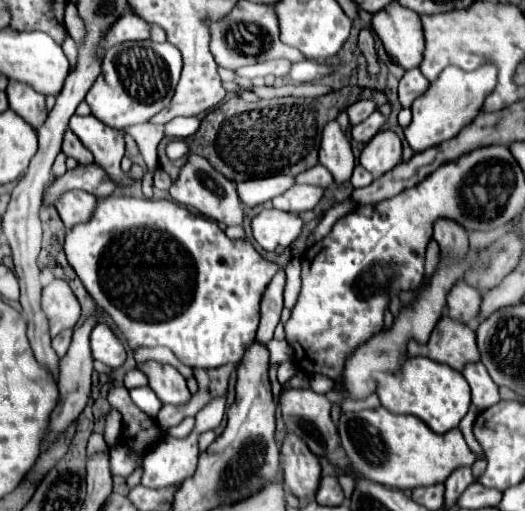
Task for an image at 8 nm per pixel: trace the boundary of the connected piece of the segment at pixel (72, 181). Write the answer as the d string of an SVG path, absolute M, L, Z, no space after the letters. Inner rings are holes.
M97 163L77 165L75 169L57 177L57 181L47 191L43 203L53 205L57 195L61 195L61 191L69 191L69 189L83 189L83 191L93 193L95 197L109 197L115 193L117 187L119 187L117 181L113 181L107 175L107 171L103 167L99 167Z

